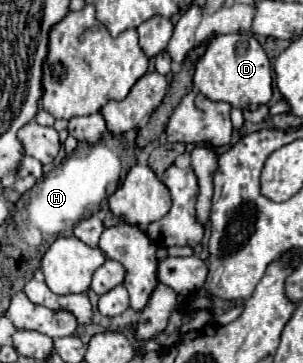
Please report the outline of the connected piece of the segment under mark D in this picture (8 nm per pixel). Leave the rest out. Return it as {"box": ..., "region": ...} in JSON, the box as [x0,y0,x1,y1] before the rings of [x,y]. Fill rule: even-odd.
{"box":[194,33,272,109],"region":[[[250,33],[210,35],[206,51],[196,63],[194,87],[212,101],[226,101],[238,109],[256,109],[260,103],[268,103],[272,97],[270,61],[262,45]]]}

